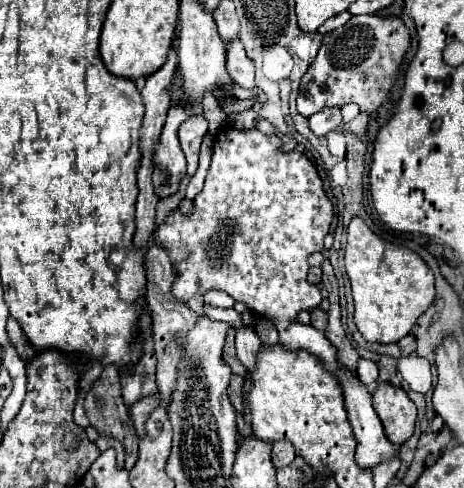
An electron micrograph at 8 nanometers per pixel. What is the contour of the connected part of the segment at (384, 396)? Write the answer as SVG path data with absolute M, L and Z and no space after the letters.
M379 384L373 392L373 406L391 444L401 446L411 438L417 420L417 408L403 388Z

